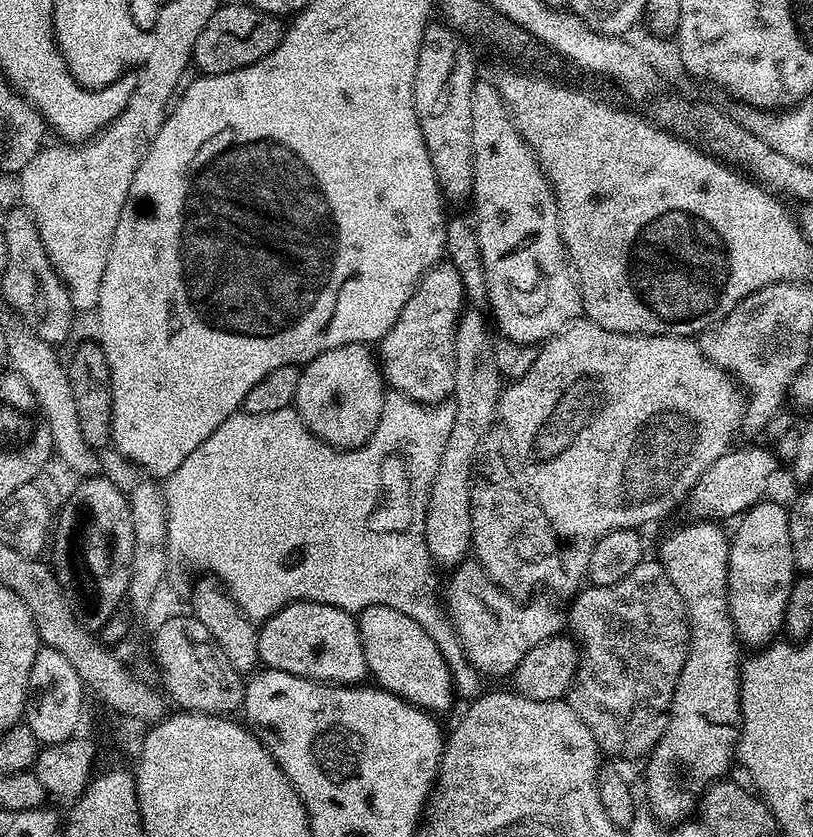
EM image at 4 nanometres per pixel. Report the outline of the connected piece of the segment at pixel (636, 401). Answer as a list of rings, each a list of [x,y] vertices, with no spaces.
[[[587,318],[572,321],[568,327],[563,328],[557,336],[551,336],[549,340],[543,341],[539,345],[536,357],[532,360],[532,365],[524,372],[521,380],[516,380],[512,385],[505,387],[500,393],[500,401],[496,407],[496,421],[492,423],[492,428],[484,433],[484,441],[480,444],[480,454],[478,457],[478,475],[475,477],[472,486],[472,546],[471,551],[474,553],[474,559],[484,567],[484,573],[491,580],[504,589],[506,592],[513,594],[520,592],[528,592],[535,584],[545,584],[548,588],[553,588],[556,592],[569,592],[575,594],[580,591],[585,583],[588,575],[588,563],[590,562],[590,554],[594,550],[594,546],[603,536],[610,534],[614,530],[622,530],[623,528],[643,529],[643,524],[652,524],[655,520],[660,520],[663,516],[668,516],[676,507],[685,503],[686,497],[692,491],[693,486],[698,482],[698,478],[702,478],[702,474],[706,474],[706,470],[714,462],[718,462],[718,458],[722,458],[724,452],[729,451],[733,447],[732,439],[736,436],[736,431],[741,431],[744,414],[746,411],[746,396],[742,391],[739,383],[724,369],[720,368],[714,362],[710,362],[710,358],[706,358],[706,354],[702,354],[699,343],[690,336],[646,336],[635,332],[615,332],[614,330],[606,330],[602,326],[598,326],[594,321]]]

